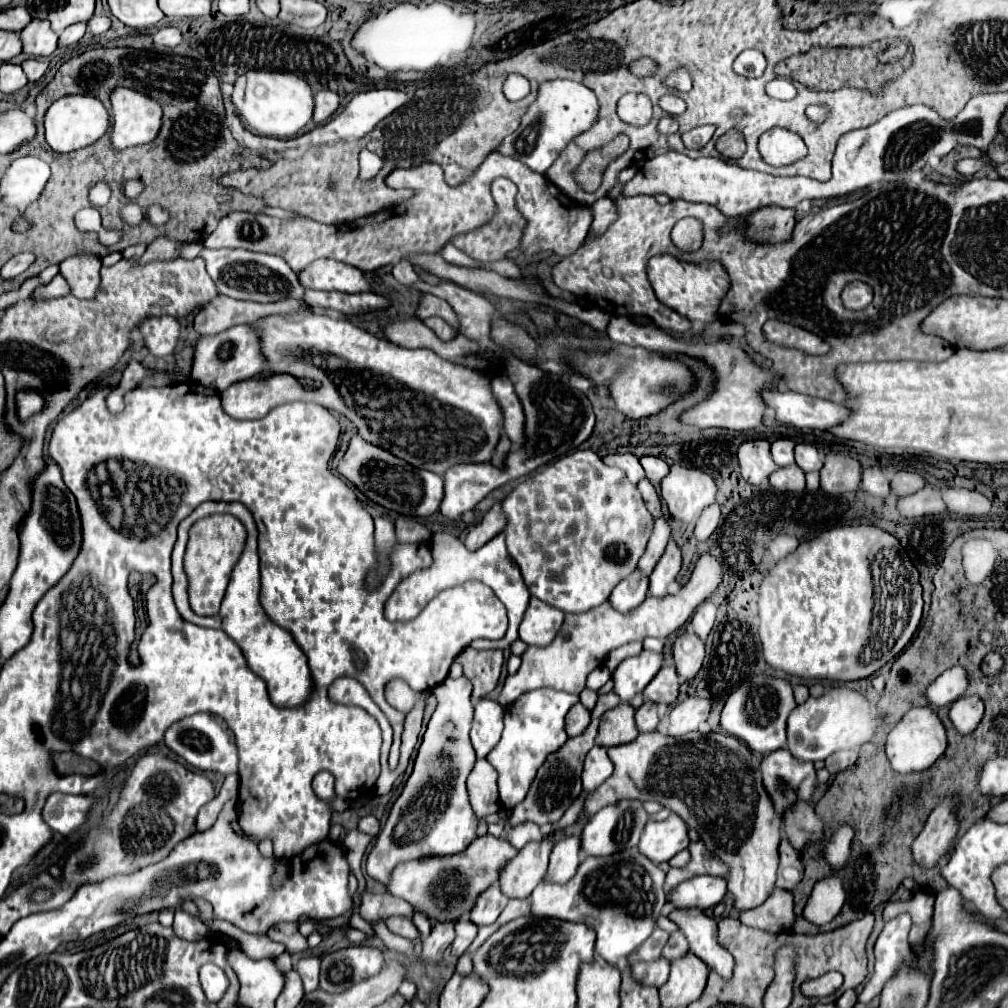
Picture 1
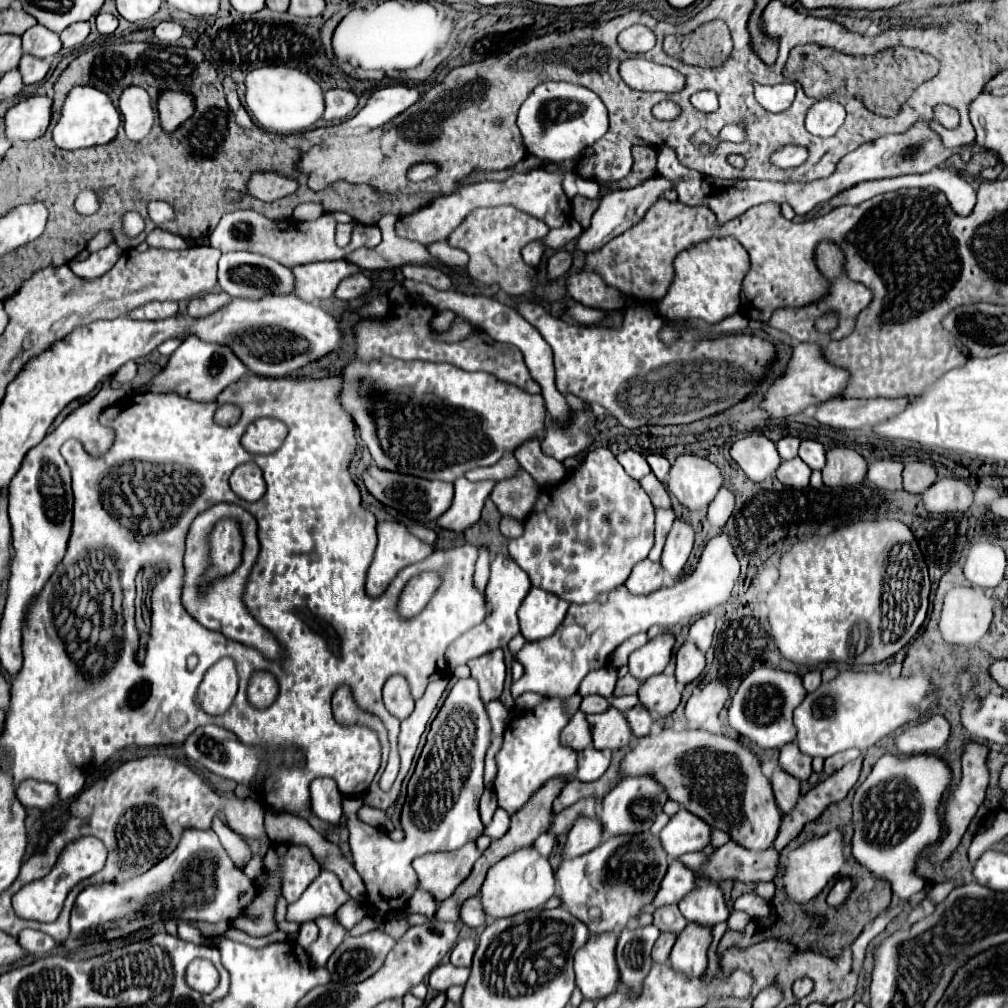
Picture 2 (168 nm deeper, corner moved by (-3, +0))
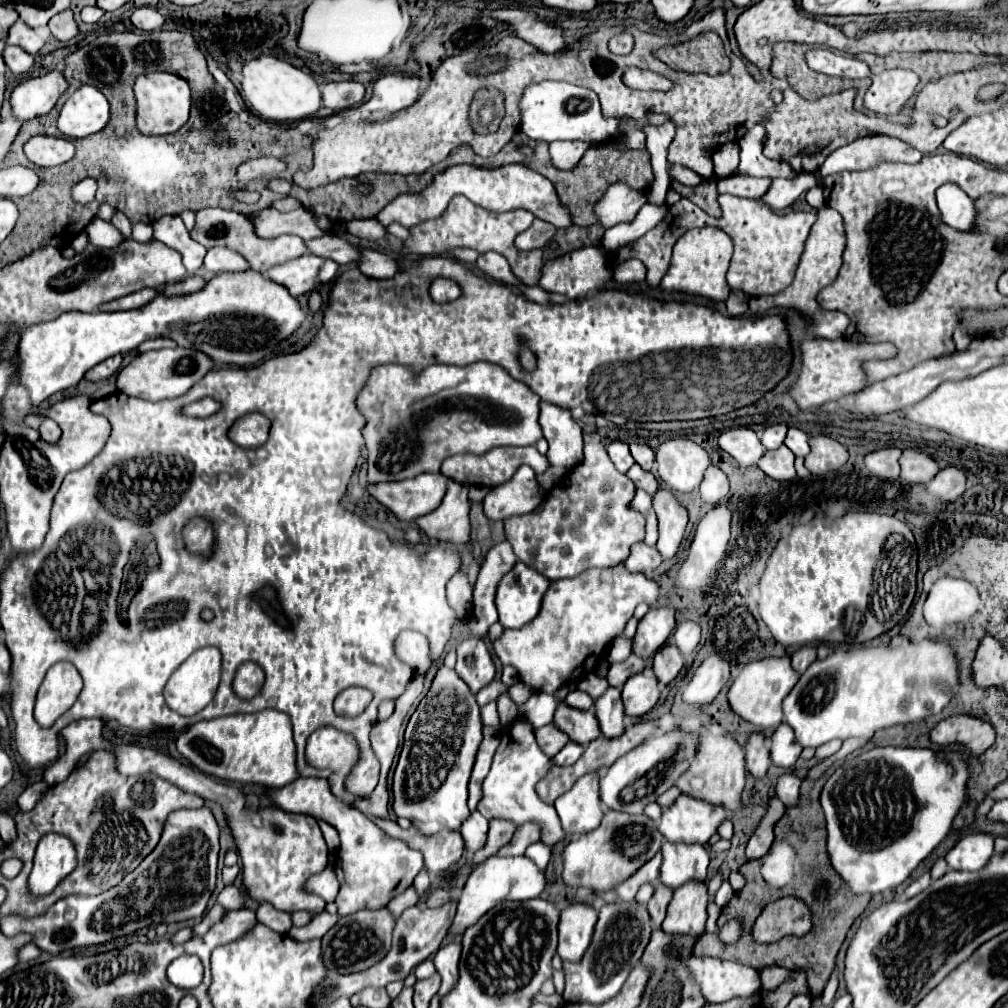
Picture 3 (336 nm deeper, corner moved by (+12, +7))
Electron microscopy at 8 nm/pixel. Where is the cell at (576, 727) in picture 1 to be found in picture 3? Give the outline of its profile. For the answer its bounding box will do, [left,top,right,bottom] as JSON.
[536,724,568,758]

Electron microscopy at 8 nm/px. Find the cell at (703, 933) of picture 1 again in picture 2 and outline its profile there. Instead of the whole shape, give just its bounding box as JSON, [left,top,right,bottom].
[679,879,729,927]

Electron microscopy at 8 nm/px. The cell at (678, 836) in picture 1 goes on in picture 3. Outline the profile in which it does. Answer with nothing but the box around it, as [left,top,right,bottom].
[658,794,728,844]

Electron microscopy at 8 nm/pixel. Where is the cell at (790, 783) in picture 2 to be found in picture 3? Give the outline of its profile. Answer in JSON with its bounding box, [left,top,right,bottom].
[746,732,772,778]

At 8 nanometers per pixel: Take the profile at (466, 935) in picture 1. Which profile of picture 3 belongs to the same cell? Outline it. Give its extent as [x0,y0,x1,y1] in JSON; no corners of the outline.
[434,942,462,998]

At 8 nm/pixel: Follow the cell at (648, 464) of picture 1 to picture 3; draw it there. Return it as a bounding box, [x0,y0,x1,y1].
[630,444,654,470]

